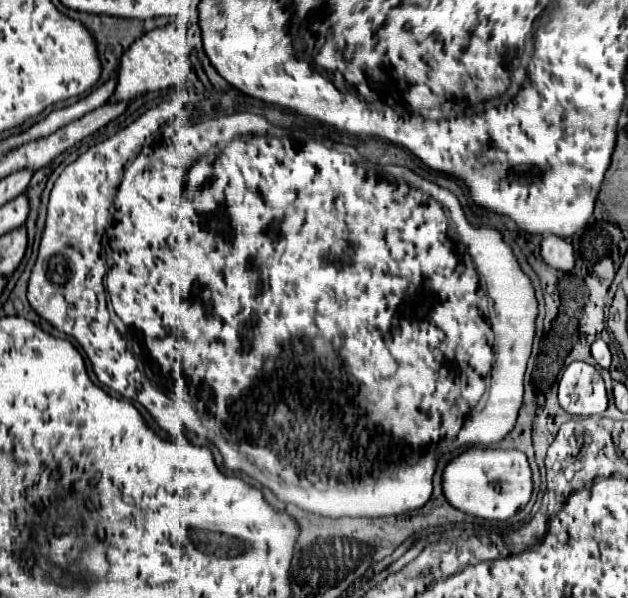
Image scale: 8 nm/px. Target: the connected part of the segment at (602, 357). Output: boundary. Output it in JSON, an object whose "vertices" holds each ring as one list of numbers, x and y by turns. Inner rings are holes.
{"vertices":[[597,339,597,341,591,345,591,355,593,355,593,359,597,361,599,367,609,369,609,365,611,365,611,353,609,353,609,347,607,347,605,341]]}

